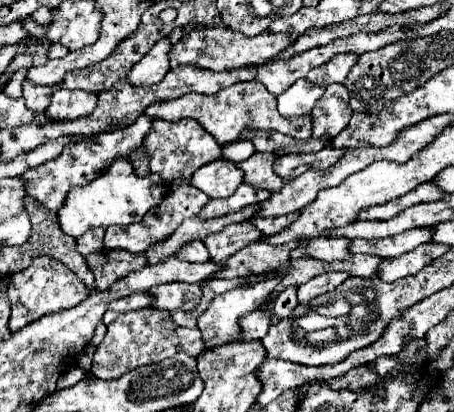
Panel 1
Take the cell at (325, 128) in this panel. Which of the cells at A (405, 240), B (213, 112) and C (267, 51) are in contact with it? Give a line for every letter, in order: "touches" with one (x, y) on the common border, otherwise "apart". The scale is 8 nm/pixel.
A: apart
B: touches (311, 125)
C: apart

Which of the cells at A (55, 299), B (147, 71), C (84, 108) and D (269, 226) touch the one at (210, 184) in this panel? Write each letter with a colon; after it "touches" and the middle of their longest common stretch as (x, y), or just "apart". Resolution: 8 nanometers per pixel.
A: apart
B: apart
C: apart
D: apart

